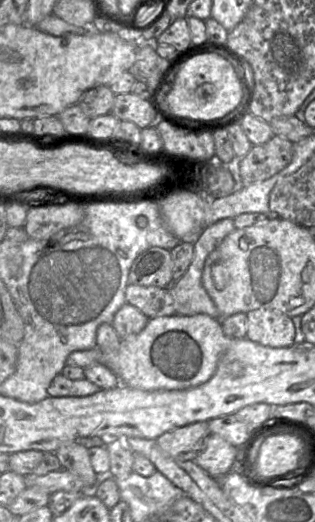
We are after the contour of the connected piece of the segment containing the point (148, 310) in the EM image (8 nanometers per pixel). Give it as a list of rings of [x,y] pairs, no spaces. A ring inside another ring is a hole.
[[[129,283],[125,296],[127,303],[136,306],[150,319],[177,314],[169,287],[159,288]]]

